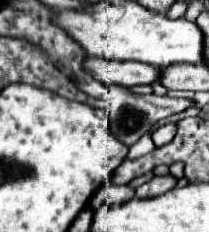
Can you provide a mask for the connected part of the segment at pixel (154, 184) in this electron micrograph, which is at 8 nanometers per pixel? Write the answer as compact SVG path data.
M167 173L167 175L155 175L147 183L143 183L141 187L137 187L137 197L139 199L157 197L157 195L173 189L175 185L177 185L177 179L171 173Z

